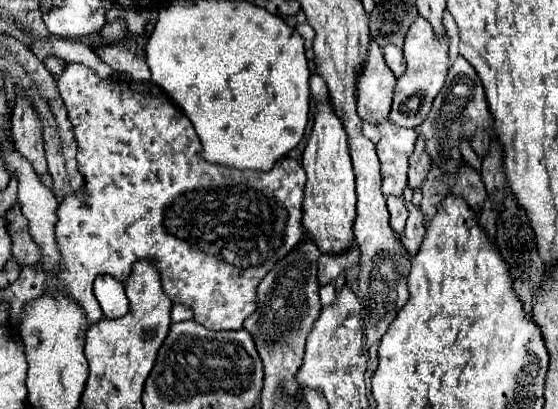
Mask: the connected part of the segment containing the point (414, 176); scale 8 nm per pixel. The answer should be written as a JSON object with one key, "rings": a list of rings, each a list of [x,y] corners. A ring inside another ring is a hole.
{"rings":[[[418,138],[414,154],[410,158],[410,170],[408,170],[408,186],[412,190],[422,188],[422,182],[430,170],[430,156],[424,152],[424,138]]]}

